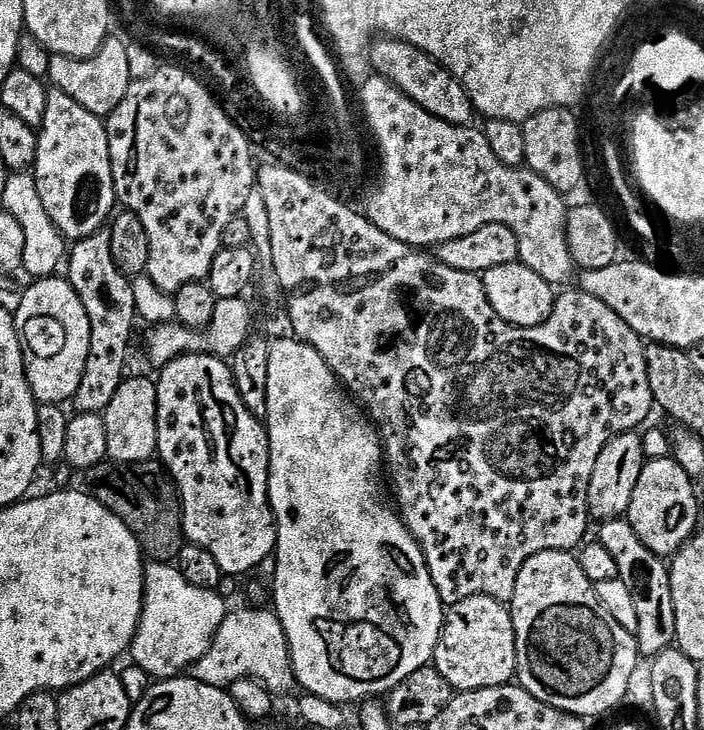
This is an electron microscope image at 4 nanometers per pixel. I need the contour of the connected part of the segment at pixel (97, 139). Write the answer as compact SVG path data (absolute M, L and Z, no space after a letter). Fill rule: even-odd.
M49 91L46 114L38 129L34 175L46 214L68 242L85 240L101 231L104 219L113 215L112 207L118 204L112 181L114 161L104 124L101 117L78 106L74 98Z

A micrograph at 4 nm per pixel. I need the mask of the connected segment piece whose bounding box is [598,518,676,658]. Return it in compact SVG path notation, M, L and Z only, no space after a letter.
M626 518L603 521L599 528L598 543L606 546L607 552L614 557L614 562L618 565L619 580L626 582L626 587L629 588L630 595L634 598L634 607L638 610L638 628L634 635L639 655L645 656L645 658L657 656L659 652L673 647L676 642L676 619L674 618L674 598L670 590L669 565L666 563L665 557L655 556L644 545L642 538L638 538L638 534L634 534L634 526L630 526L630 522Z

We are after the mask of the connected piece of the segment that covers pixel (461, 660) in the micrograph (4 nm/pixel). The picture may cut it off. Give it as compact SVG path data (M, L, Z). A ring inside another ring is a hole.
M471 596L451 605L444 613L434 667L457 693L513 683L516 635L511 611L492 596Z

